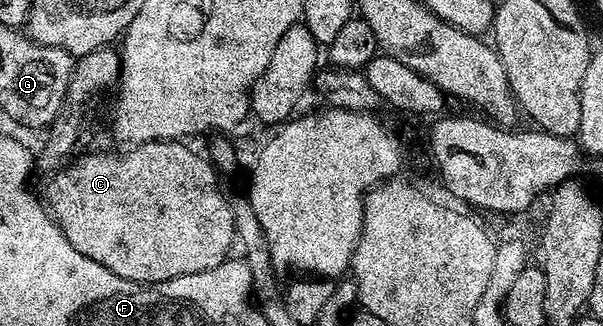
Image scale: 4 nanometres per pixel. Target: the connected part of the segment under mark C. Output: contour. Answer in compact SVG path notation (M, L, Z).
M150 140L129 147L129 152L92 152L73 159L51 177L47 207L78 254L94 258L118 278L139 284L157 284L182 274L214 270L229 259L228 251L236 240L236 219L229 197L224 197L220 189L221 177L211 159L200 157L186 145L178 140Z

